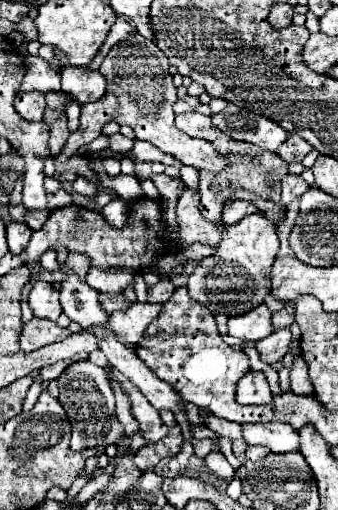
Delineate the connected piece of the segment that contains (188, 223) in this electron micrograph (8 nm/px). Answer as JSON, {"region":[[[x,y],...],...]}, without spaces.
{"region":[[[186,189],[178,201],[178,225],[180,225],[180,239],[174,243],[176,249],[186,249],[192,243],[204,243],[210,247],[218,247],[222,237],[222,225],[206,223],[198,207],[200,197]]]}

